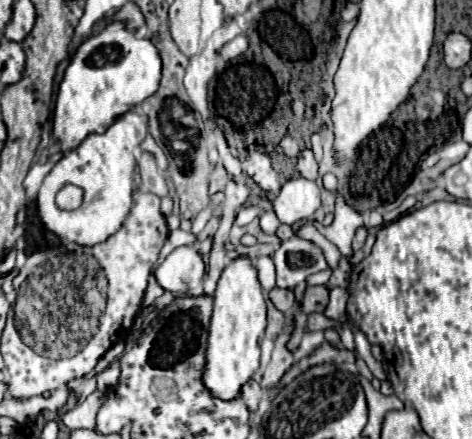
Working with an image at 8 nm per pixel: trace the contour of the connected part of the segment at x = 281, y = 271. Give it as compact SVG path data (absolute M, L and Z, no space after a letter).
M300 237L282 241L272 259L276 265L276 287L282 289L294 289L304 283L308 275L328 269L322 249Z

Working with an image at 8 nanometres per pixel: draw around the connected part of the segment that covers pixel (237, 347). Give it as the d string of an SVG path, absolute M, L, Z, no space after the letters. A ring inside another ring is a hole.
M240 255L232 259L220 275L214 291L214 315L210 323L204 385L214 397L234 399L240 387L260 367L260 343L266 329L266 301L252 259Z

